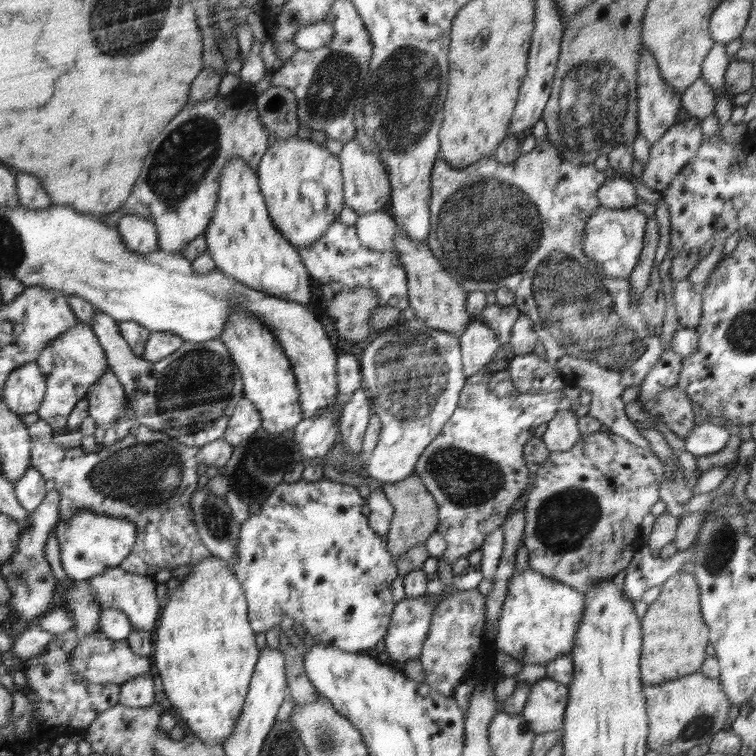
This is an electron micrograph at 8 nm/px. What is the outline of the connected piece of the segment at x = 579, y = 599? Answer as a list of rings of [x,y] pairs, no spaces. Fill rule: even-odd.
[[[530,565],[524,570],[514,566],[497,622],[495,648],[524,665],[545,665],[560,655],[571,654],[584,613],[584,597],[584,593],[556,579],[545,577]]]

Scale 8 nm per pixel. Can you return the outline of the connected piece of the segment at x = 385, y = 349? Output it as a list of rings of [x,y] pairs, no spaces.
[[[418,318],[401,320],[368,342],[362,354],[360,371],[364,375],[363,385],[366,397],[372,403],[373,414],[378,415],[381,422],[379,442],[366,461],[368,475],[382,483],[400,482],[413,474],[422,452],[442,432],[454,408],[458,406],[460,392],[467,380],[462,366],[459,337],[445,330],[429,328]]]

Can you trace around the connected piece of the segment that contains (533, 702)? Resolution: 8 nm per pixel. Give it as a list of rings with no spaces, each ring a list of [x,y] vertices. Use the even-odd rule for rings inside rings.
[[[548,677],[530,687],[522,716],[532,732],[544,734],[563,728],[569,687]]]

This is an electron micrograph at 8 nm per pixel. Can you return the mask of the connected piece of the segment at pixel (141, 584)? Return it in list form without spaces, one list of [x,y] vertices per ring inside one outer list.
[[[114,566],[106,569],[106,571],[102,571],[98,575],[94,575],[87,581],[88,587],[94,598],[96,598],[100,609],[114,607],[124,611],[128,615],[130,623],[132,623],[133,630],[154,630],[157,626],[160,604],[158,604],[155,594],[158,584],[153,578],[126,572],[122,567]]]

